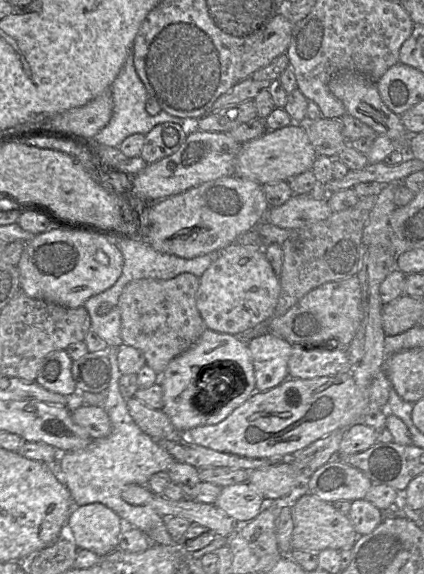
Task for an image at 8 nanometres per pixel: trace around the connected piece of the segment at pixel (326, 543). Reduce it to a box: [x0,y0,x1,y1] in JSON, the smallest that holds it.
[291,492,359,553]

